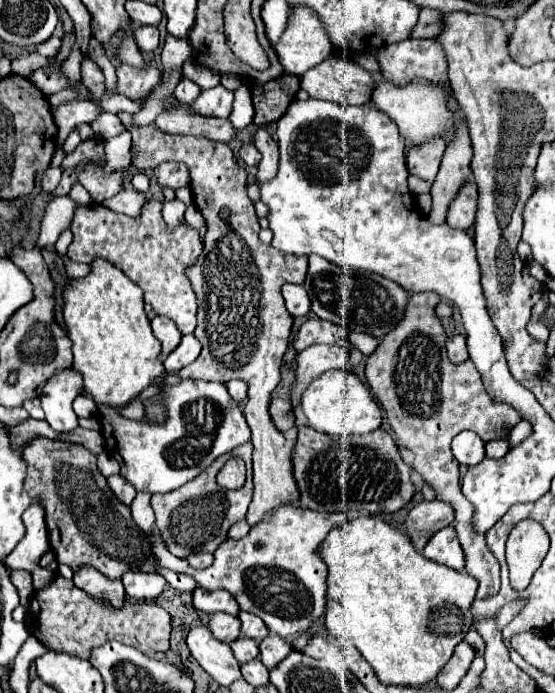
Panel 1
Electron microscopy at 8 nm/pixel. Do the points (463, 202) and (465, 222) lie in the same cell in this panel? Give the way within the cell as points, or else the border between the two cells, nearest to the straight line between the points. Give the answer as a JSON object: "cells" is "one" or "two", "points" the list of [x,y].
{"cells":"one","points":[[458,213]]}

